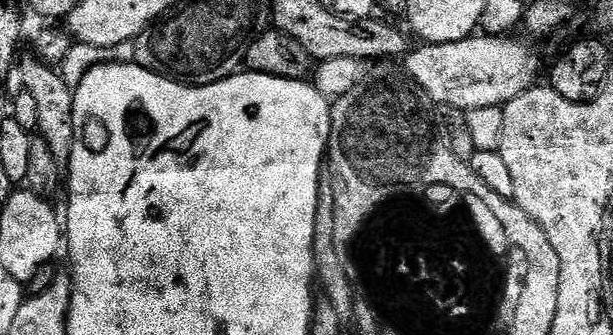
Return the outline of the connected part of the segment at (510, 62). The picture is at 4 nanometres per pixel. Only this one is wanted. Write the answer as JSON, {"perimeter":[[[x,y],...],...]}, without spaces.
{"perimeter":[[[471,35],[463,41],[453,41],[443,45],[419,44],[419,49],[411,48],[404,58],[405,72],[411,81],[423,88],[439,106],[450,105],[453,109],[467,110],[476,107],[503,106],[516,99],[525,89],[531,88],[538,77],[538,57],[530,53],[526,45],[518,41],[506,41],[502,35]]]}

